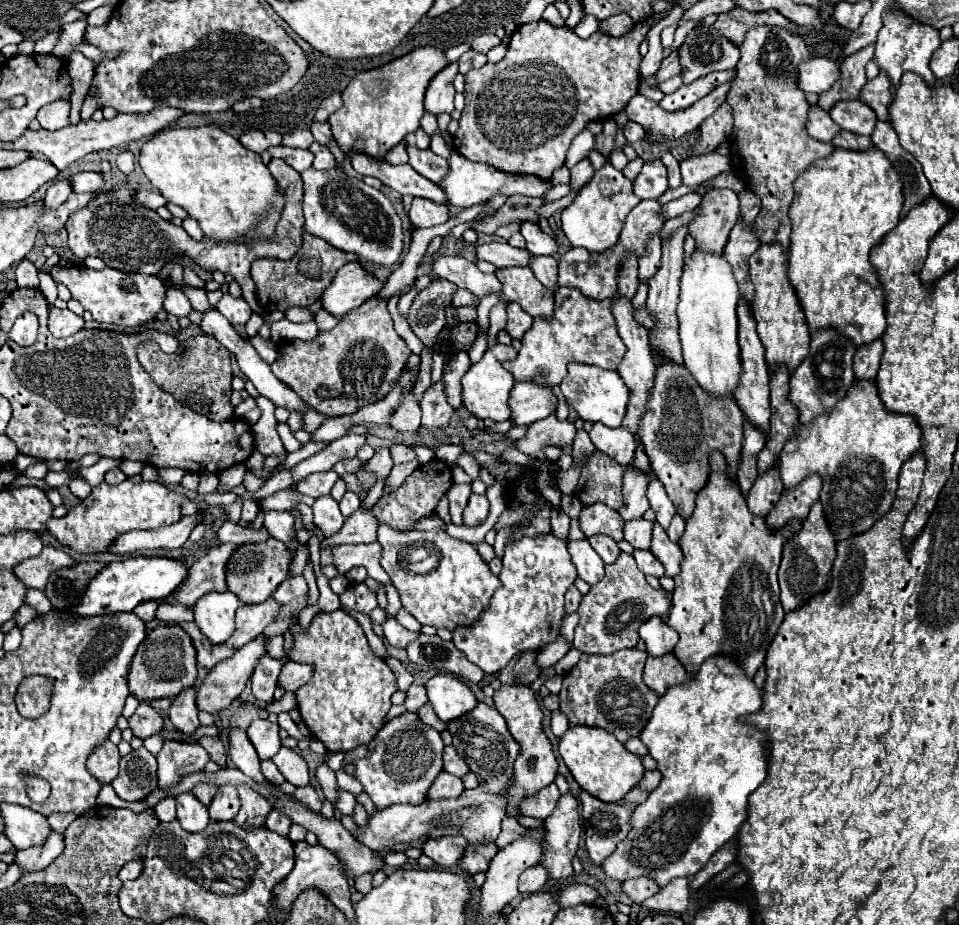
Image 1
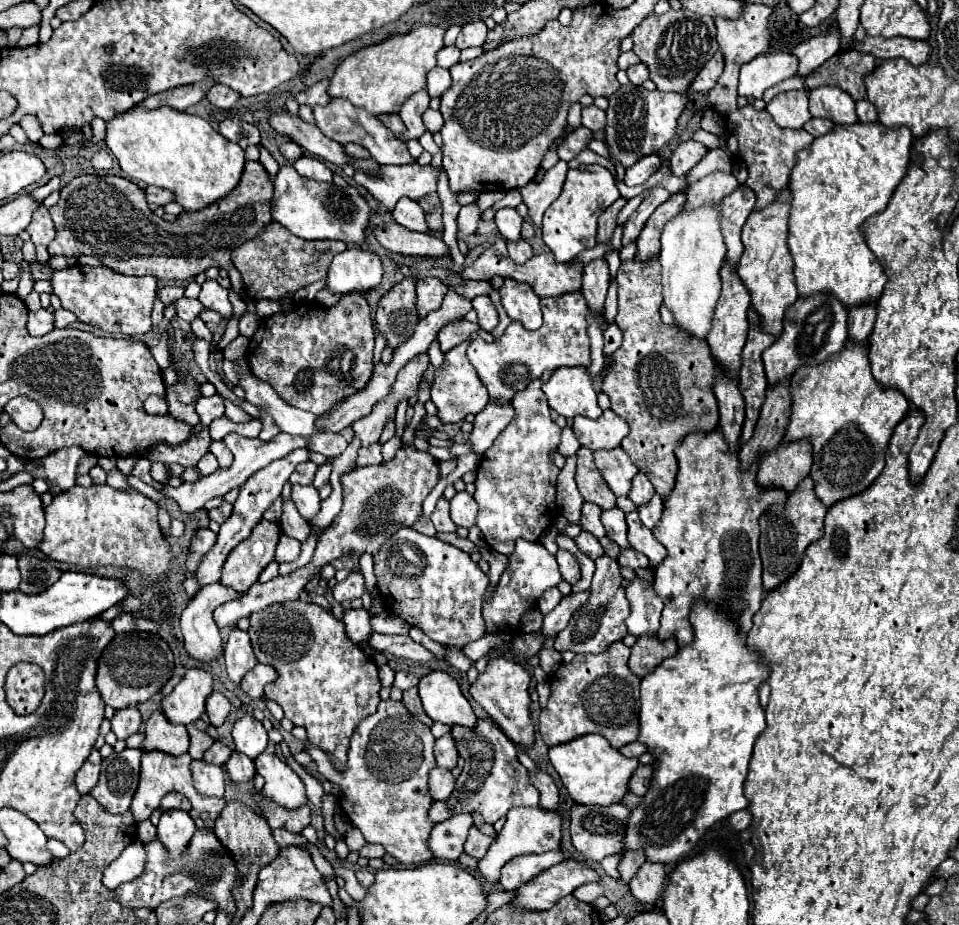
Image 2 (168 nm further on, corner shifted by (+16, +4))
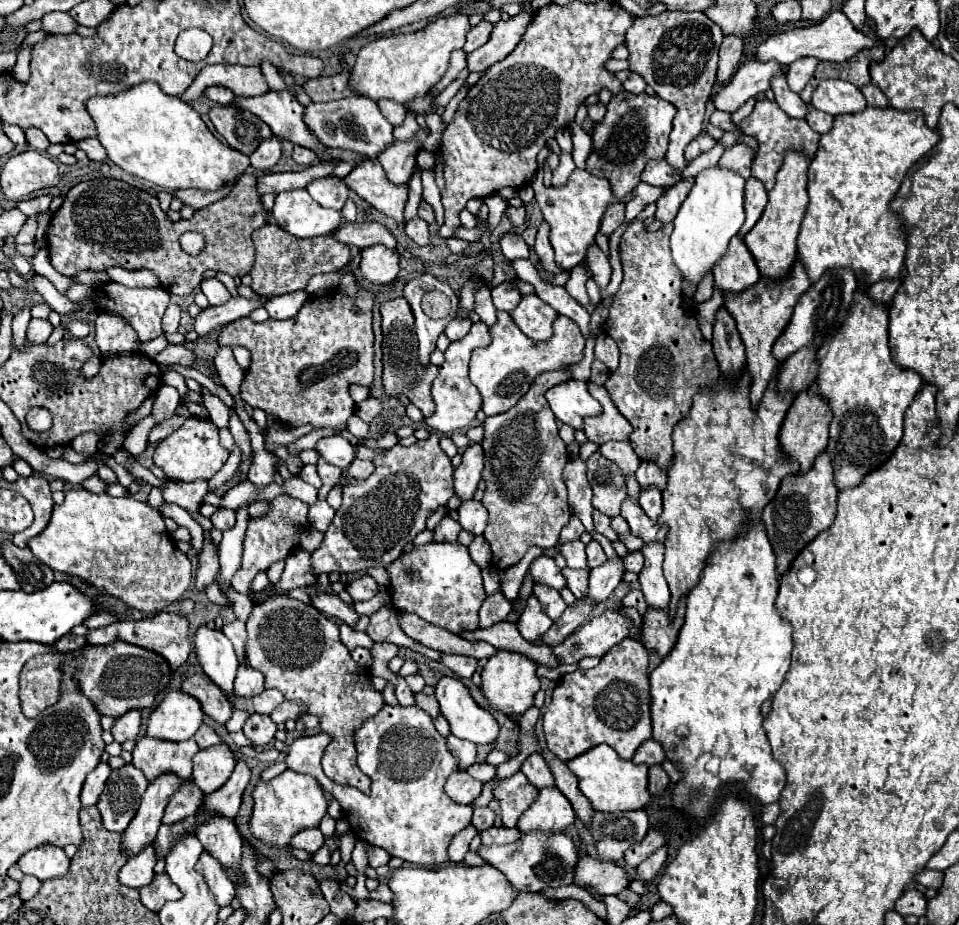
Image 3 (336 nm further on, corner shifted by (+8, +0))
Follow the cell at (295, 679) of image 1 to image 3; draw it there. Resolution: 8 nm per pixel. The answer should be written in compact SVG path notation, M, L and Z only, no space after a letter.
M248 665L238 667L238 675L234 681L234 691L236 695L242 697L254 697L264 691L264 675Z

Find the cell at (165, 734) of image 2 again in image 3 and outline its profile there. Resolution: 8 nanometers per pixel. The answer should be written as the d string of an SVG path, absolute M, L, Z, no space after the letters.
M142 737L132 751L132 763L146 775L148 781L168 771L176 773L182 779L190 779L192 777L192 757L198 751L200 747L194 739L172 743L164 739Z

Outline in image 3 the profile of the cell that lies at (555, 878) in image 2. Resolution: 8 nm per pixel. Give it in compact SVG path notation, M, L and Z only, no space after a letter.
M582 855L574 869L574 885L590 887L598 895L618 895L630 881L628 873L616 863L592 859L588 855Z

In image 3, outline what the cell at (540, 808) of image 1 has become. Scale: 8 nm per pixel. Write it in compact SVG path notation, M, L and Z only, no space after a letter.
M522 771L514 773L508 779L500 779L498 775L492 777L492 793L494 799L500 801L500 817L504 827L516 827L518 817L536 801L538 789L528 783Z

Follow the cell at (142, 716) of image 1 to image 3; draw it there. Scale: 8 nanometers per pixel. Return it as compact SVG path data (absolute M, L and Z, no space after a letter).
M132 709L126 715L118 717L114 727L112 727L114 739L118 743L124 743L128 739L136 739L138 733L140 733L140 723L142 723L142 719L140 719L140 711L138 709Z

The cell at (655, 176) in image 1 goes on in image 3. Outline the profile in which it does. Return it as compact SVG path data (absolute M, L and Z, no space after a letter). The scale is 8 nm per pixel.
M666 159L660 161L652 161L644 167L640 179L648 185L656 185L656 187L668 187L668 183L672 183L672 167L668 167Z

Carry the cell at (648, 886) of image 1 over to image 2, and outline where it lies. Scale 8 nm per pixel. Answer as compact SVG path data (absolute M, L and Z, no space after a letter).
M624 851L622 853L622 859L620 859L620 865L618 865L618 871L622 875L622 881L628 883L636 871L640 869L640 865L646 861L644 857L644 851Z

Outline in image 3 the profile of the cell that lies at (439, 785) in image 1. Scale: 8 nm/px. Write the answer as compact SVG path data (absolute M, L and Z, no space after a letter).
M454 771L444 785L446 795L460 803L460 805L470 805L480 793L482 793L482 783L472 779L466 771Z

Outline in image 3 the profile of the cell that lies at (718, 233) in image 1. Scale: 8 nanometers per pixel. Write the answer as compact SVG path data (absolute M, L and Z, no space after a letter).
M736 143L734 147L726 149L724 155L720 157L718 161L720 167L724 169L730 169L738 175L742 175L744 179L748 179L752 173L750 173L750 165L752 165L752 151L740 143Z

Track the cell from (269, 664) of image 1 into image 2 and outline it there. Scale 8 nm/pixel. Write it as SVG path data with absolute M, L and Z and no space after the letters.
M232 629L226 647L224 647L224 663L230 679L238 685L240 679L258 663L250 645L250 637L246 631Z

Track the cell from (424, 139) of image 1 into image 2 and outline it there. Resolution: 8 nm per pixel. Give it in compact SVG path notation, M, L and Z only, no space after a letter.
M392 113L392 115L380 115L380 121L392 131L392 133L402 133L404 131L404 123L400 119L400 115Z

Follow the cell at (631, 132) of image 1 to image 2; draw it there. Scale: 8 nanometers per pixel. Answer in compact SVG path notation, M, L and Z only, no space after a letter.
M596 105L582 107L582 127L588 127L590 131L602 131L604 121L606 121L606 115Z

